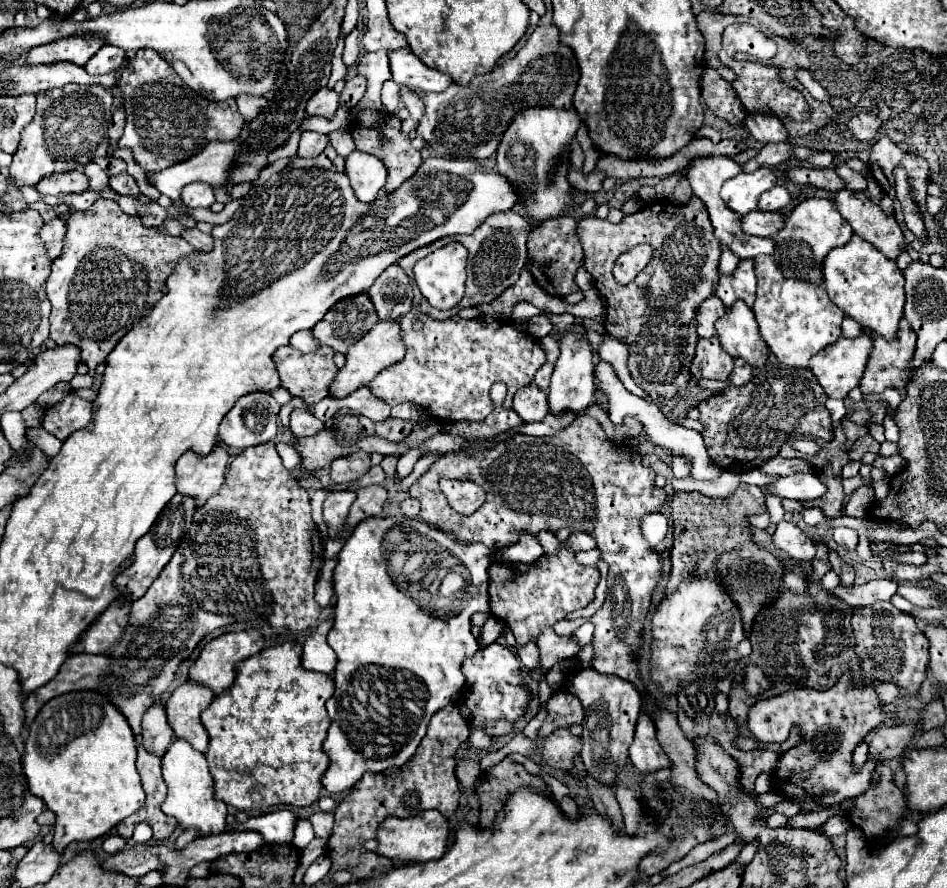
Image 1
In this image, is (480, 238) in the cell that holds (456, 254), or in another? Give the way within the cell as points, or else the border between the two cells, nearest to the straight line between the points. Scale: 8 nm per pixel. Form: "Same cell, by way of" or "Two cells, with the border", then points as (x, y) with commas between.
Two cells, with the border (464, 293), (466, 287), (466, 266), (469, 258), (468, 249), (458, 241), (451, 241), (450, 243), (447, 243), (445, 245)

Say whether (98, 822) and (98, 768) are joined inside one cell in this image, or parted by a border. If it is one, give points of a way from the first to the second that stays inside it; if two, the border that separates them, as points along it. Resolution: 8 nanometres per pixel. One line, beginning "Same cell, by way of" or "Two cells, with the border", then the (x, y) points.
Same cell, by way of (100, 813)

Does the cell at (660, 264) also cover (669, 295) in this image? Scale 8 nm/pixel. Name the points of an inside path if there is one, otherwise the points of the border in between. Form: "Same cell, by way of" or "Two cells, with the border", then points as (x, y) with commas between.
Same cell, by way of (665, 279)

